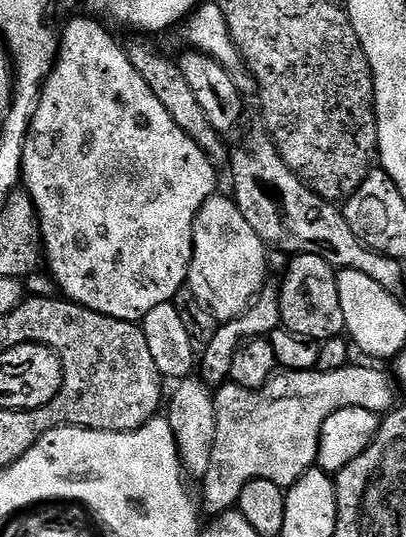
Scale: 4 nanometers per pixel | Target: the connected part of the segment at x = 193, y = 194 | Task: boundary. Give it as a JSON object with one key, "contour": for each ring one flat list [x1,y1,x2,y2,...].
{"contour":[[84,17,71,19,66,24,65,31,60,31,57,62,46,78,45,85,41,87,33,119,29,122,28,131,23,138,20,163,23,189,29,193,33,206,37,209,37,220,43,239,43,258,47,266,49,262,47,270,56,289,68,301,78,302,88,310,106,314,120,322,140,324,145,321,145,314,151,312,151,308,159,308,159,304,172,302,176,294,188,283,189,266,193,263,195,216,199,208,203,208,205,201,218,193,219,170,205,155,203,148,199,148,199,144,195,144,195,140,191,140,191,136,187,136,187,132,183,132,183,128,179,128,179,124,171,120,171,112,167,112,167,108,159,104,159,96,155,96,155,92,147,88,147,80,143,80,139,72,135,72,135,64,131,64,126,47,120,46,109,35,110,27,102,24,96,17]]}

